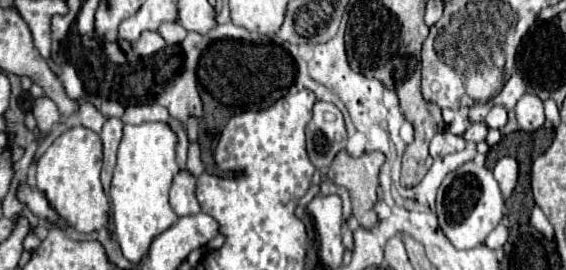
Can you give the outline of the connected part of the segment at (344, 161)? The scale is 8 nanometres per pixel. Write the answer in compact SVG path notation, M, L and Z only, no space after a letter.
M339 151L331 167L327 169L327 177L335 185L345 187L349 191L353 203L353 217L365 229L371 229L377 223L373 201L377 199L377 175L381 165L383 153L379 151L365 153L357 159L351 157L347 151Z

